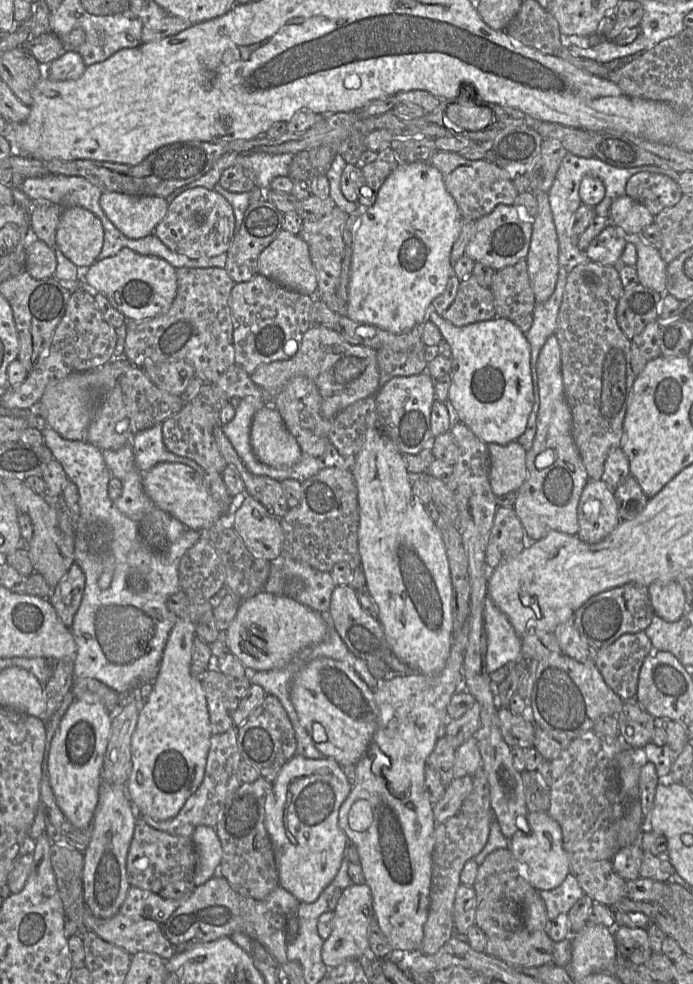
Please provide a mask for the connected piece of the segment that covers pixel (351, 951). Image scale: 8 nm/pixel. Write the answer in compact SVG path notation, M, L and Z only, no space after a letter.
M351 884L342 892L334 909L333 928L321 948L323 963L328 968L336 967L347 959L367 959L369 954L368 929L374 917L372 895L369 886Z

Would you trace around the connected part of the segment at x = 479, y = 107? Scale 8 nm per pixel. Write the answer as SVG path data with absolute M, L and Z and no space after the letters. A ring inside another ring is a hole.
M477 101L449 104L444 115L444 127L459 134L463 131L480 131L492 121L492 111Z

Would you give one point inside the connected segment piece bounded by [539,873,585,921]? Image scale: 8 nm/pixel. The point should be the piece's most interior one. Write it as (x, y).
(559, 900)

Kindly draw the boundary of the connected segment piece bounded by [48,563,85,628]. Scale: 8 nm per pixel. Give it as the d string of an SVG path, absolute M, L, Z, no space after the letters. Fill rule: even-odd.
M73 563L67 574L51 590L48 600L55 609L62 623L71 628L83 596L85 574L81 567Z

